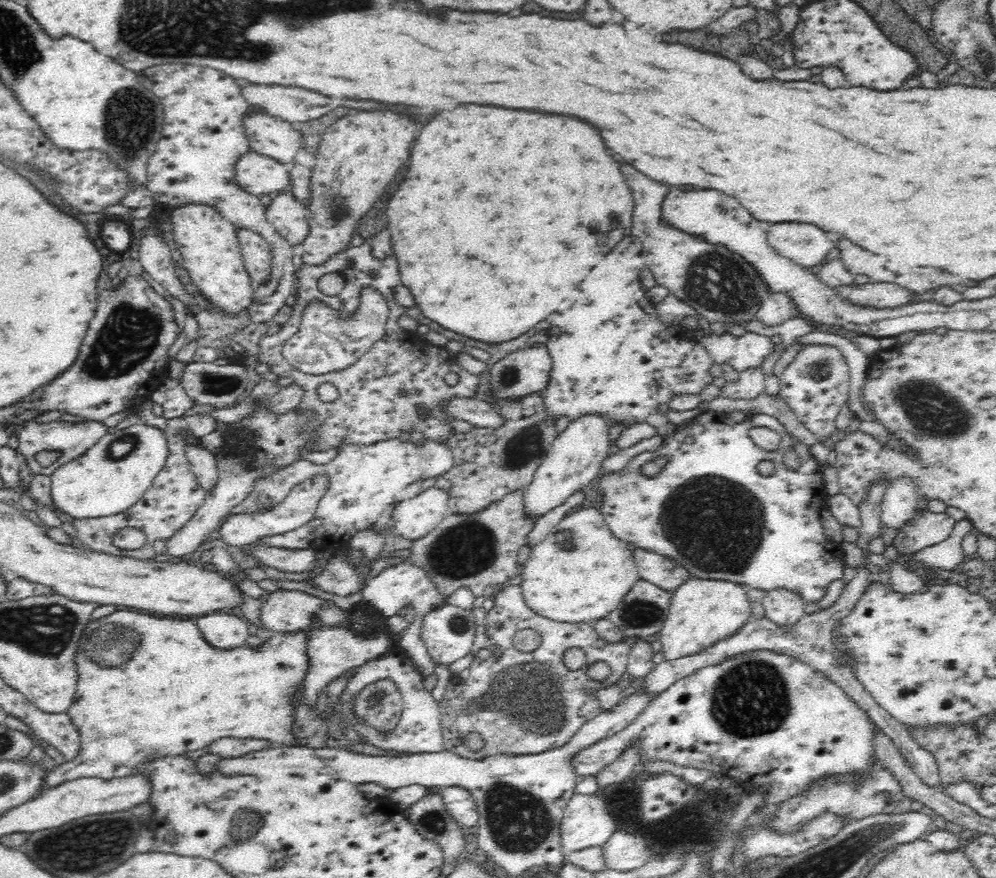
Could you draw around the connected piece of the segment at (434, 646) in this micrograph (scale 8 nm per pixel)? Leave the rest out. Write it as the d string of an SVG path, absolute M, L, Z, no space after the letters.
M447 602L440 604L424 615L421 636L426 644L428 654L438 664L438 668L443 670L445 666L464 658L466 654L472 652L474 640L478 636L478 624L476 624L474 607L460 608L460 606L454 606L454 604L448 604Z

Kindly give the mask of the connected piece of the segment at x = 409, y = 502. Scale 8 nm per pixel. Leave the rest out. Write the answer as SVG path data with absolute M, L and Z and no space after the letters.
M444 488L420 489L395 506L394 528L404 538L416 540L432 532L449 512L450 493Z

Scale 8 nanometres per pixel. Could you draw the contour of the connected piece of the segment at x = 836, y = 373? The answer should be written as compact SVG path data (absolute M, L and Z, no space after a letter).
M812 343L803 346L780 377L779 392L788 399L799 420L825 444L836 430L836 416L841 406L848 400L849 367L850 359L844 357L842 351L830 345Z

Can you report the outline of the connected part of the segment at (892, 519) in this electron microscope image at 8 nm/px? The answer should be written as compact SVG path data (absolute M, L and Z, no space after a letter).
M894 480L885 490L881 504L881 525L888 530L900 530L918 512L918 492L909 480Z

